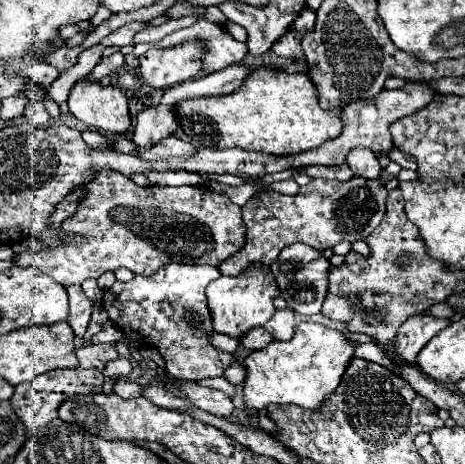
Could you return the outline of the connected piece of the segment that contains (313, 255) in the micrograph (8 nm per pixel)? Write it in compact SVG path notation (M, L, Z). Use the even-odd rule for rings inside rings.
M292 244L292 246L284 248L280 252L280 256L276 258L276 262L270 264L270 270L276 278L276 284L280 288L282 298L286 300L288 308L292 308L304 316L318 314L322 308L322 300L324 300L324 294L328 288L328 282L326 282L328 268L330 268L328 258L324 258L322 252L318 252L306 244Z

